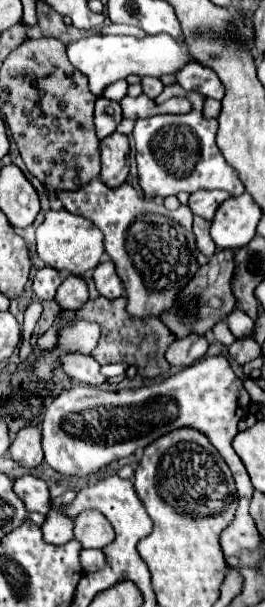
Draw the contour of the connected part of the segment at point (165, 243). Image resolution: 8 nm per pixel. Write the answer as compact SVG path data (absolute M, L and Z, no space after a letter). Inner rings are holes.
M93 178L75 192L57 192L57 198L63 202L65 210L85 216L103 232L105 252L123 280L127 312L131 316L143 320L169 310L179 290L183 290L199 270L199 250L191 230L193 214L187 206L169 212L165 206L141 198L131 184L109 188L99 178Z

